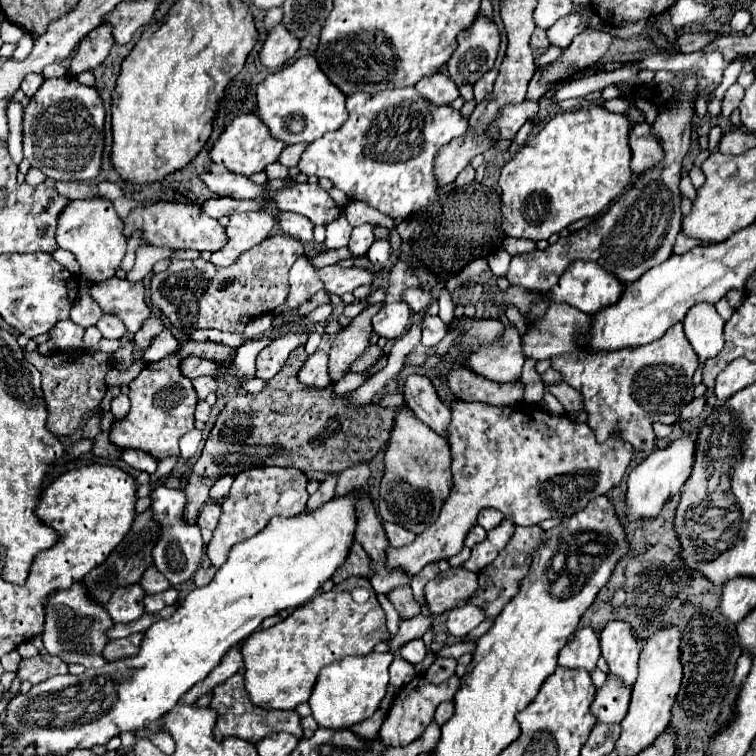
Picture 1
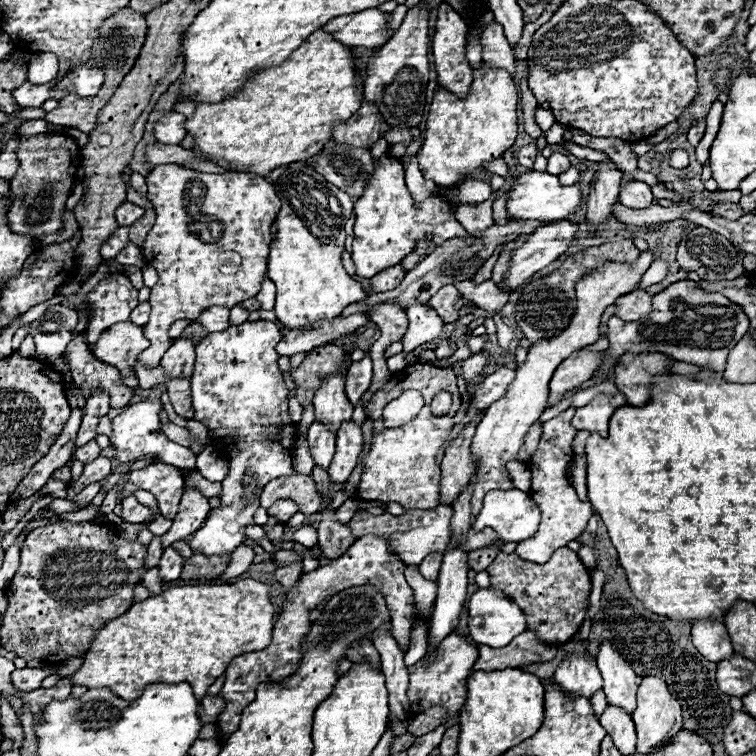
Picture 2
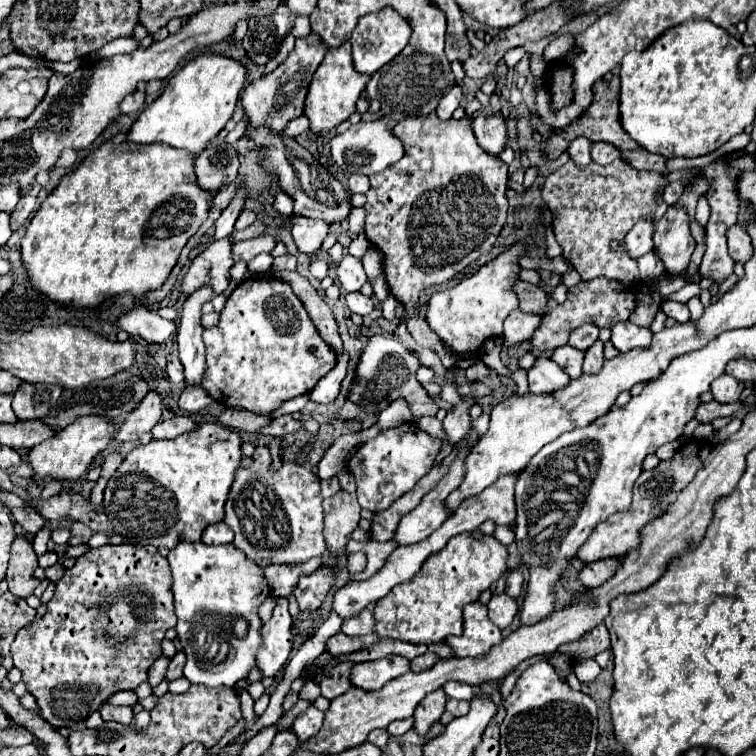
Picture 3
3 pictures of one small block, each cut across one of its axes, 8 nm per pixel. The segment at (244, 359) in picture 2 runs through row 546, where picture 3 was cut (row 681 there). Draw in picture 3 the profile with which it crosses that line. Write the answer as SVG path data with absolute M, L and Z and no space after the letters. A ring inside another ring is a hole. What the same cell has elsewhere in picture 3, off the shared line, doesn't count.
M180 542L170 554L166 556L172 572L172 594L176 604L176 632L178 640L182 644L182 650L186 654L186 666L184 676L192 684L204 684L204 686L228 686L236 688L236 682L246 678L248 672L256 666L256 650L260 648L260 626L262 620L258 616L258 606L268 598L270 590L264 578L262 568L256 566L250 558L244 556L242 550L238 550L234 544L222 544L222 546L206 546L204 542ZM200 614L214 614L220 616L224 622L218 622L218 618L200 618ZM236 616L242 616L248 624L246 636L236 638L232 634L232 622Z

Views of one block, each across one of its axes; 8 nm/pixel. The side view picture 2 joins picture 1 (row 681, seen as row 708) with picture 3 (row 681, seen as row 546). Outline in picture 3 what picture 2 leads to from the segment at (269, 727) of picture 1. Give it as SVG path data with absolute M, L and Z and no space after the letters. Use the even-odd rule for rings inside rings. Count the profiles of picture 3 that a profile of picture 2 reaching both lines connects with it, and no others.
M382 658L380 662L362 662L352 666L350 684L362 690L380 690L388 680L394 680L410 672L410 662L406 658Z

